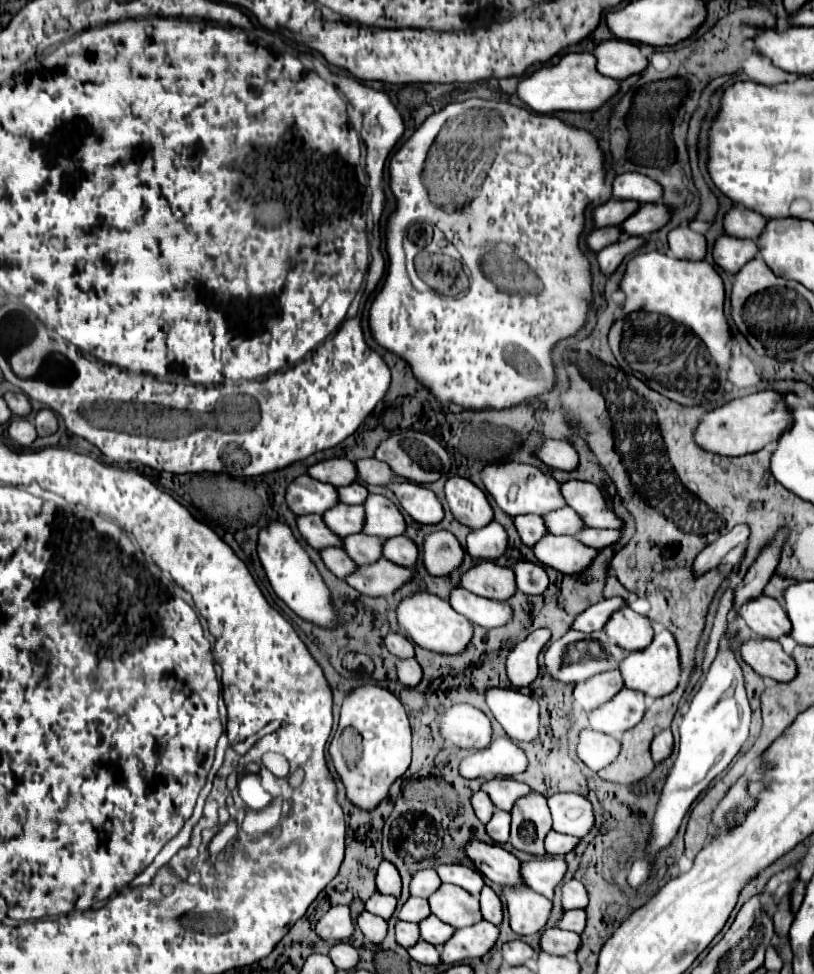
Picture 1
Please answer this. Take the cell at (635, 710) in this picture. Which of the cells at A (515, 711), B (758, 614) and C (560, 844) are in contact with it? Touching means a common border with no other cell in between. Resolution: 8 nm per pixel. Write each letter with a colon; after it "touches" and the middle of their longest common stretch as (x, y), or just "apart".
A: apart
B: apart
C: apart

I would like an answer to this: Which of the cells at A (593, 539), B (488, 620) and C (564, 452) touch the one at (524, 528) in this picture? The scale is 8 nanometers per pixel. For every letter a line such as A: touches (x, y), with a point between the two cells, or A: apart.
A: apart
B: apart
C: apart

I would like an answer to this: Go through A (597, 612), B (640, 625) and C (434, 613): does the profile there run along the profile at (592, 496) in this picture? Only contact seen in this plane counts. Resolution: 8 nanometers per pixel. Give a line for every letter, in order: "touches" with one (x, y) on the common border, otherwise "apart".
A: apart
B: apart
C: apart

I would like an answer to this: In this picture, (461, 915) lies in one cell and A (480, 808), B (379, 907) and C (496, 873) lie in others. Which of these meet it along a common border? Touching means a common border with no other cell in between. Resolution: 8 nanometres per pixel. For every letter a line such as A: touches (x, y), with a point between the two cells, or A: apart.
A: apart
B: apart
C: apart

